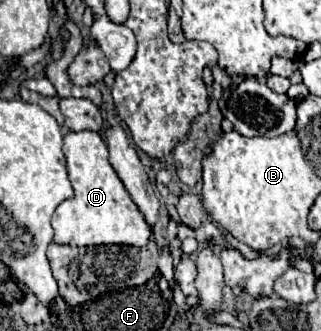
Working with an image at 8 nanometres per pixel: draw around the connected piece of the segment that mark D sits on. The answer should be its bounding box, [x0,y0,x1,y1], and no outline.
[54,132,152,246]

